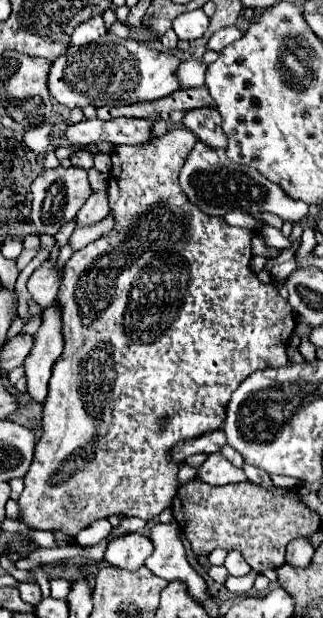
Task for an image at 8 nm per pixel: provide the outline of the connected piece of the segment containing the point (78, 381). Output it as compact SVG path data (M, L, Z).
M171 128L165 136L161 136L161 138L151 138L151 142L145 142L145 144L129 144L129 146L115 146L115 148L113 148L113 154L111 154L113 168L111 168L111 174L109 174L109 188L107 188L107 192L109 192L109 198L111 198L111 214L115 216L115 228L113 228L107 236L103 236L103 238L99 238L99 240L87 244L87 246L81 248L81 250L77 250L77 252L67 260L65 272L63 272L63 286L59 288L59 296L57 296L57 300L61 302L61 308L63 308L63 338L65 338L65 350L63 350L63 354L59 356L59 360L57 360L55 366L53 366L53 376L51 376L51 380L49 380L49 394L47 394L45 410L43 410L43 430L45 430L45 432L43 432L41 440L37 442L37 450L35 450L33 464L31 464L29 472L25 474L25 490L21 492L21 496L19 496L19 500L17 500L17 502L19 502L19 510L21 510L19 522L23 522L29 530L49 530L49 532L57 532L57 530L59 530L59 532L65 532L67 536L75 538L75 536L77 536L83 528L87 528L93 520L109 518L111 514L119 514L119 516L137 516L137 518L143 518L143 520L151 522L151 520L157 518L165 508L171 506L171 500L173 500L173 496L175 496L175 492L177 492L177 486L179 486L177 474L179 474L181 464L175 462L175 460L171 458L171 452L173 452L175 444L181 442L181 440L197 438L197 436L201 436L201 434L207 434L207 432L213 432L213 430L221 428L223 418L225 418L225 408L227 408L227 402L231 400L231 394L237 390L237 386L239 386L251 372L257 372L257 370L263 370L263 368L269 368L269 366L273 366L273 368L275 368L275 366L283 366L283 364L289 362L285 348L287 348L287 342L289 342L289 338L291 338L291 334L293 334L293 328L295 328L293 310L291 310L291 306L287 304L287 300L283 300L283 298L279 296L279 292L277 292L277 288L275 288L273 284L261 284L261 282L257 280L255 272L249 268L249 260L251 260L251 230L249 230L249 228L233 228L233 226L229 226L221 216L207 216L207 214L203 214L195 204L191 204L191 202L187 200L187 196L183 194L183 190L181 190L179 182L177 182L179 170L181 170L181 166L183 166L183 162L185 162L185 158L187 158L187 152L191 150L191 144L195 144L195 140L197 140L197 138L191 134L191 130L187 130L187 128Z

